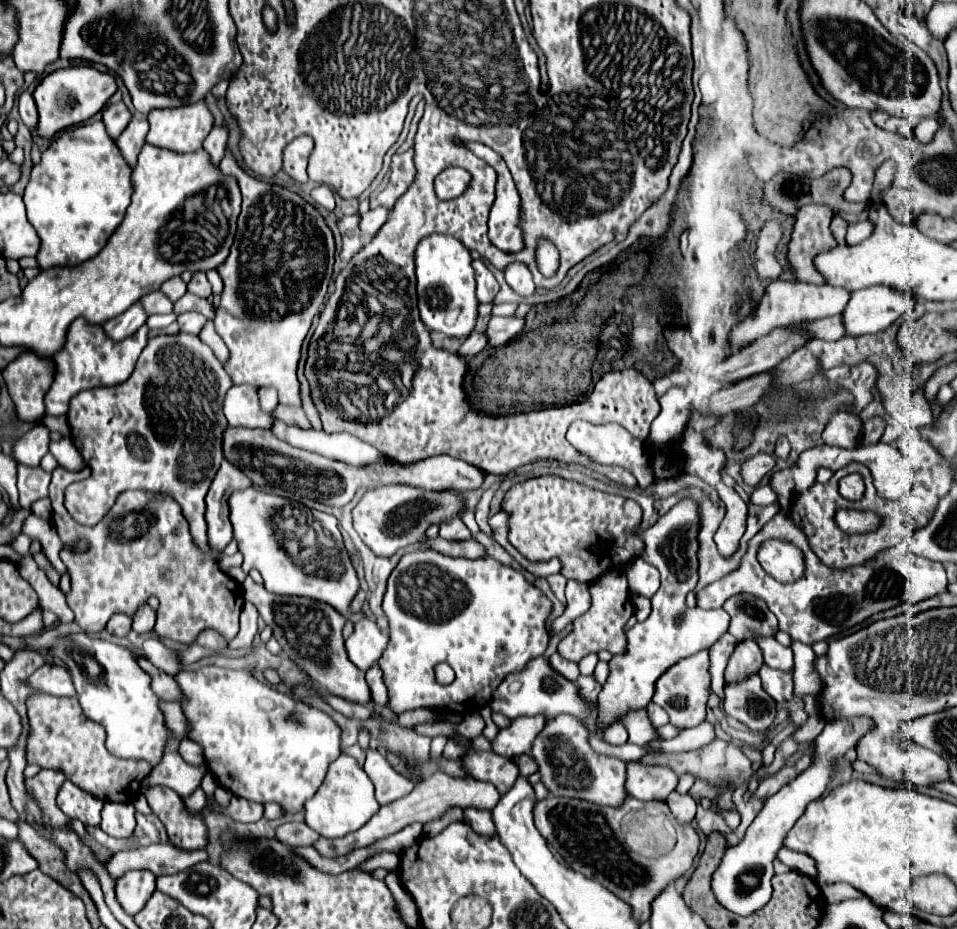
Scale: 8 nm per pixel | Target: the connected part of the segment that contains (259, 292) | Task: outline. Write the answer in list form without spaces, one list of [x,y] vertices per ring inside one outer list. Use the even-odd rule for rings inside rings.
[[[230,152],[222,158],[220,170],[226,176],[234,176],[242,190],[238,232],[228,260],[216,268],[224,290],[214,326],[230,350],[224,370],[234,384],[272,386],[278,390],[280,404],[300,406],[296,366],[302,340],[326,300],[332,278],[332,232],[312,204],[282,186],[252,178],[236,164]]]

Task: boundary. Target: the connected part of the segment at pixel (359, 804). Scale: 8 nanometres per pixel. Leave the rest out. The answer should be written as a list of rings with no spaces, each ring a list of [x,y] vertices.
[[[340,756],[330,764],[324,784],[304,804],[306,824],[312,830],[316,830],[322,838],[340,838],[340,836],[346,836],[346,834],[362,828],[378,812],[378,808],[380,808],[380,804],[374,798],[372,780],[350,756]]]

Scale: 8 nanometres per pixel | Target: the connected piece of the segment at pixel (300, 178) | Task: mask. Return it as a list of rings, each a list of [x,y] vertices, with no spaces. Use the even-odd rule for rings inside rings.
[[[300,136],[300,138],[292,140],[284,148],[282,170],[298,184],[306,184],[308,182],[306,164],[308,164],[308,156],[310,156],[312,148],[314,148],[314,140],[310,136]]]

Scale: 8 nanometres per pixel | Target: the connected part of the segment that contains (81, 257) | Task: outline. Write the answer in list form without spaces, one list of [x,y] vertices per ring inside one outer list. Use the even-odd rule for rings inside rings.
[[[100,120],[68,128],[54,138],[54,142],[42,152],[40,164],[34,166],[30,184],[24,190],[28,220],[36,228],[42,240],[40,252],[36,254],[42,268],[56,266],[56,264],[60,266],[80,264],[88,258],[94,258],[104,248],[112,232],[120,226],[124,212],[130,204],[130,196],[132,196],[130,174],[132,170],[124,162],[114,140],[106,134],[106,128]]]

